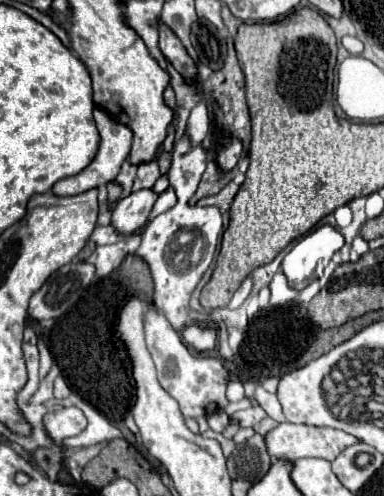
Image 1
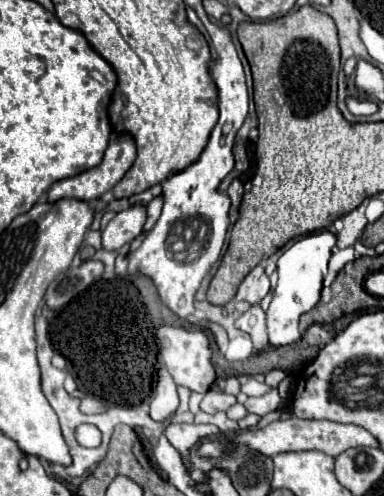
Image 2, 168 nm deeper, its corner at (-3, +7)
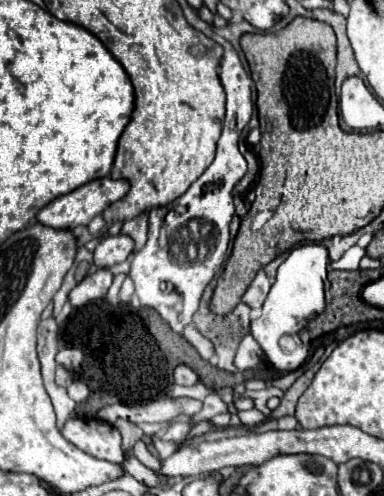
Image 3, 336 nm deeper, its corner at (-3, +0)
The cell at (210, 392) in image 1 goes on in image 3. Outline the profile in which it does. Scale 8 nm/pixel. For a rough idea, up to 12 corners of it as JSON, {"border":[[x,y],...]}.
{"border":[[188,364],[174,368],[174,384],[194,386],[200,378]]}

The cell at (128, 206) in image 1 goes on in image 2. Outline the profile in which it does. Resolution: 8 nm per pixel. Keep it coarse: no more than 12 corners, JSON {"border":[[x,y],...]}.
{"border":[[146,209],[118,213],[102,231],[102,247],[116,251],[142,233]]}

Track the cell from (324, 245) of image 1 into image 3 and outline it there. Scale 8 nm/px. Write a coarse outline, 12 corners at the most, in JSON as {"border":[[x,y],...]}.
{"border":[[294,248],[250,332],[292,372],[308,358],[300,330],[324,310],[328,250]]}

